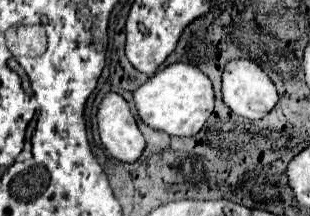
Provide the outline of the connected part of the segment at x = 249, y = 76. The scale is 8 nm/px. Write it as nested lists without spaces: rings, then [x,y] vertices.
[[[232,60],[222,76],[224,104],[248,120],[264,118],[278,102],[278,92],[268,74],[252,60]]]

